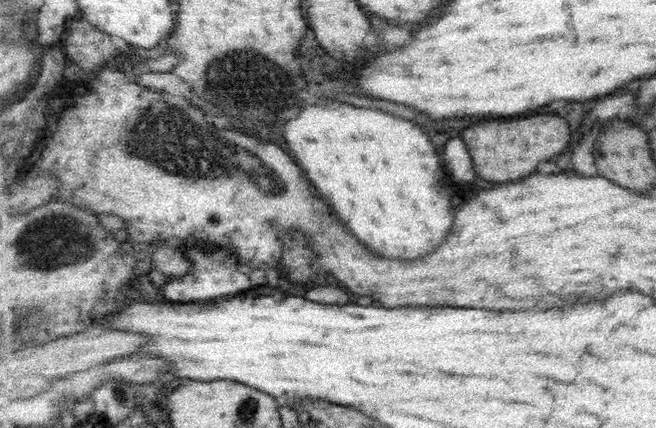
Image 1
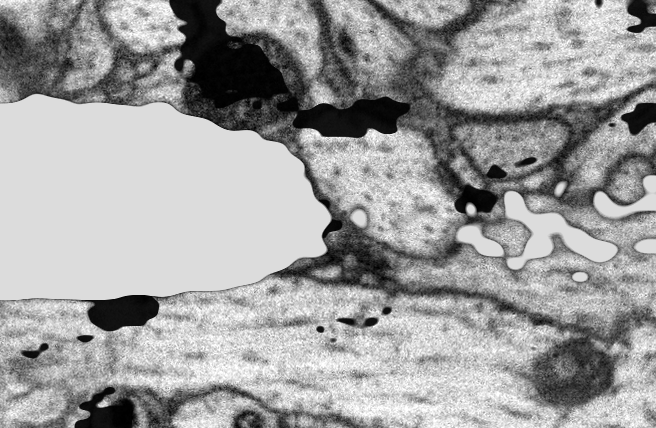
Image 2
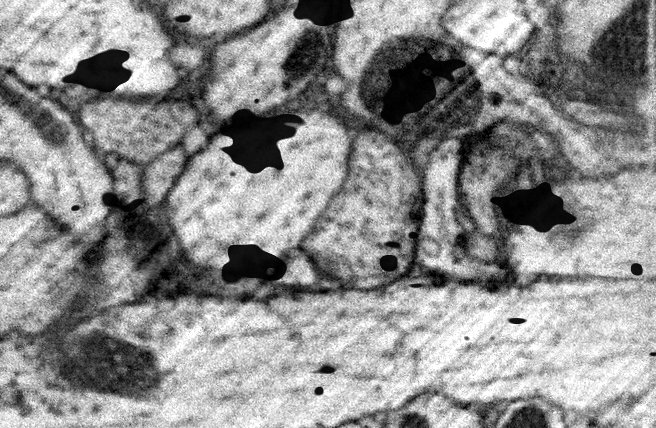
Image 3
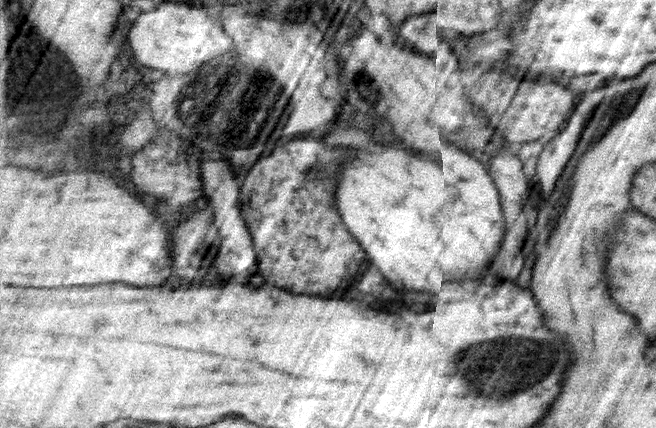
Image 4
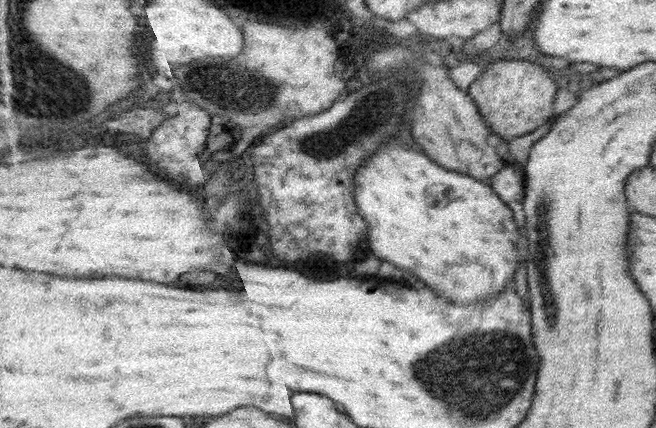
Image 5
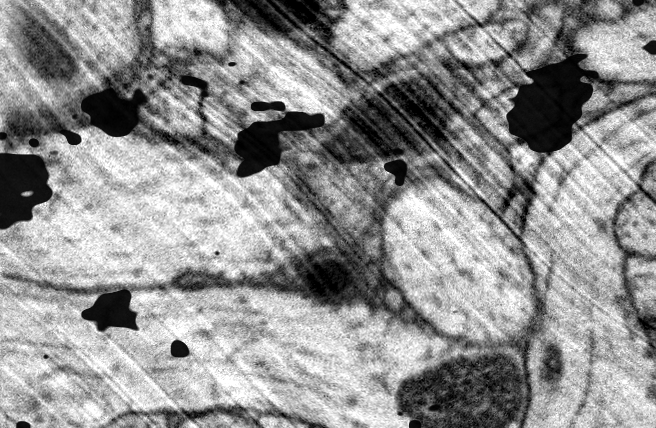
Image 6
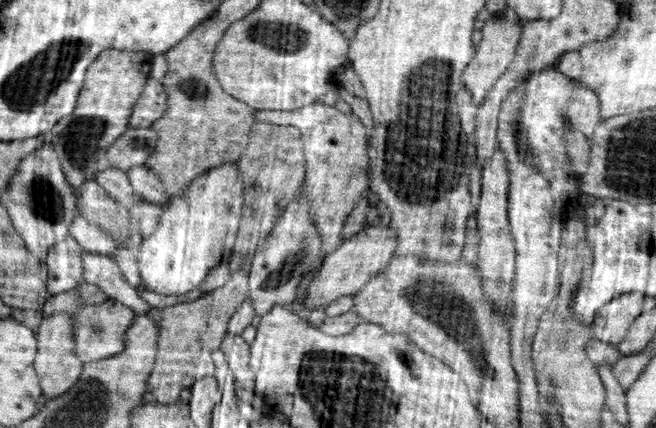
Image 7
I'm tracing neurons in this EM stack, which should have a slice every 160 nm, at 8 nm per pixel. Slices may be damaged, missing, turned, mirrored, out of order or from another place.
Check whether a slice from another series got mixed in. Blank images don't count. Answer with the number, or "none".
7

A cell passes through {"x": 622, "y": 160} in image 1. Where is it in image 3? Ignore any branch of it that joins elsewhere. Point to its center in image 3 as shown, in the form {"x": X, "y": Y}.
{"x": 2, "y": 190}

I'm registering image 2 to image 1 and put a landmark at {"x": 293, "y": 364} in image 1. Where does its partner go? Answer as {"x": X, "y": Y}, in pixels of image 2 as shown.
{"x": 286, "y": 364}

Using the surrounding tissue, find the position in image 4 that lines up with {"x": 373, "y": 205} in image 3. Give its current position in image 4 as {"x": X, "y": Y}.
{"x": 287, "y": 214}

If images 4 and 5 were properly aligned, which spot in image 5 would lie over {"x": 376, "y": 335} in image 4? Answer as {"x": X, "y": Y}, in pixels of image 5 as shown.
{"x": 380, "y": 308}

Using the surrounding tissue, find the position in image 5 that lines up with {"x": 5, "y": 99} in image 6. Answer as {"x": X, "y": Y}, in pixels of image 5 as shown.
{"x": 17, "y": 129}

